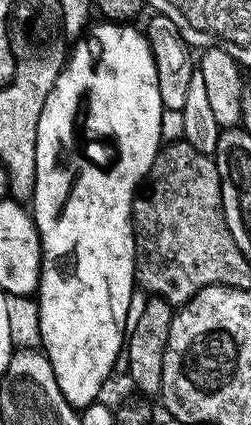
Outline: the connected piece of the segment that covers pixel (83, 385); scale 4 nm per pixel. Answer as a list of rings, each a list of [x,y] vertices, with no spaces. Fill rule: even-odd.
[[[98,21],[95,27],[83,30],[74,40],[66,66],[56,77],[40,113],[32,214],[42,242],[42,272],[36,292],[41,350],[52,365],[60,393],[76,409],[101,396],[98,394],[114,362],[119,362],[124,351],[124,328],[131,318],[130,302],[136,292],[134,222],[130,214],[135,194],[164,143],[162,115],[150,41],[126,21]]]

